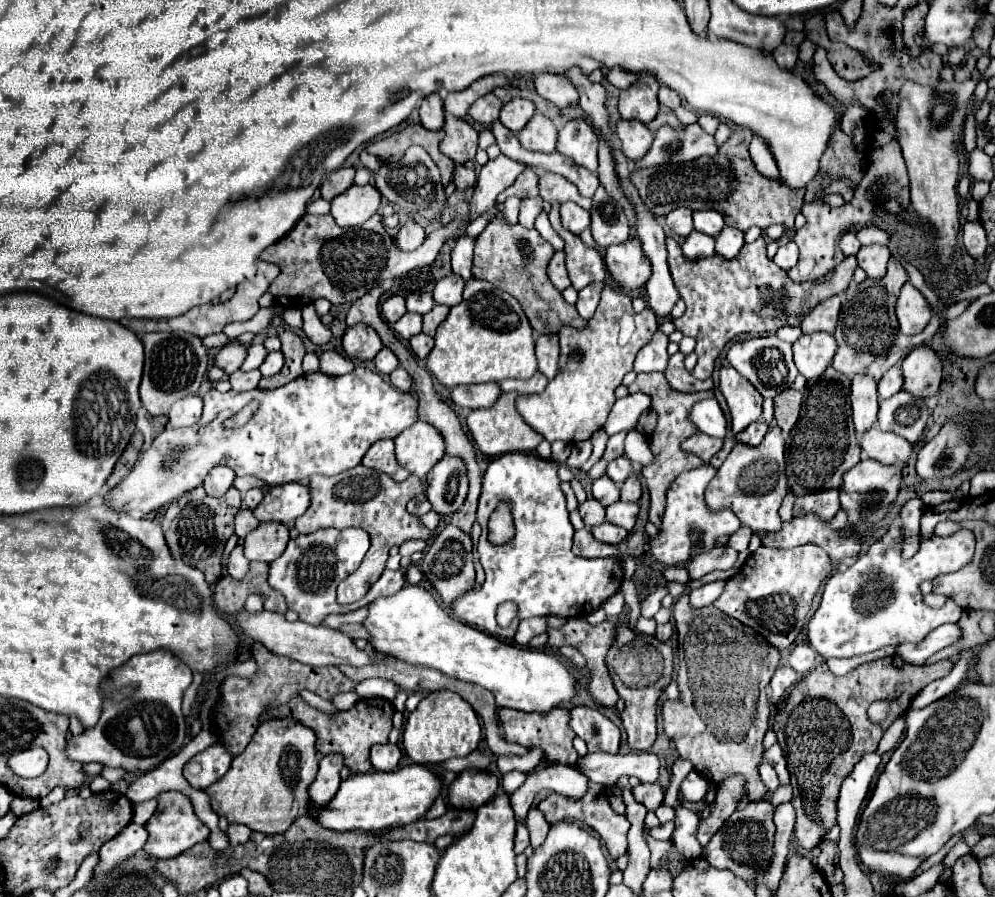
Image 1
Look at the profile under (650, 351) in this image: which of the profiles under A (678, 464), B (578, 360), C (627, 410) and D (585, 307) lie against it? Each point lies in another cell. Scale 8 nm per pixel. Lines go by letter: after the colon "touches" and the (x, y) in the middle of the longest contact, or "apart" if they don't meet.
A: touches (651, 371)
B: touches (643, 347)
C: apart
D: apart

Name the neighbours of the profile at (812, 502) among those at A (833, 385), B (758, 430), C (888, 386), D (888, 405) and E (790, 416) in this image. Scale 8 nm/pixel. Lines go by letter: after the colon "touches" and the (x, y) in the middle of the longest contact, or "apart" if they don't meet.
A: touches (817, 491)
B: apart
C: apart
D: apart
E: apart

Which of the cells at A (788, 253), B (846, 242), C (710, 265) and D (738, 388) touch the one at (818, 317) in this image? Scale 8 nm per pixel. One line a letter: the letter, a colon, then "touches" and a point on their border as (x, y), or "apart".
A: apart
B: apart
C: touches (816, 305)
D: apart

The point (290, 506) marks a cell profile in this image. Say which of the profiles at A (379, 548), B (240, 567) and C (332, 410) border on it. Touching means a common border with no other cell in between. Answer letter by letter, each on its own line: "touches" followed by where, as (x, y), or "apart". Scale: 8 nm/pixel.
A: touches (308, 506)
B: apart
C: touches (286, 483)

